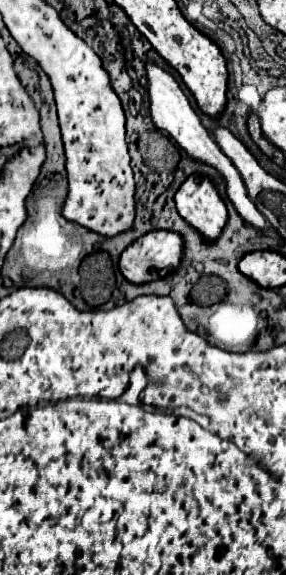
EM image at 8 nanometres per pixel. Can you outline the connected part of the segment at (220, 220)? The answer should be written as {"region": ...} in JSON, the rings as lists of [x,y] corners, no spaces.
{"region":[[[189,176],[177,190],[175,202],[177,212],[197,228],[205,240],[215,240],[221,234],[227,222],[227,206],[211,178]]]}

